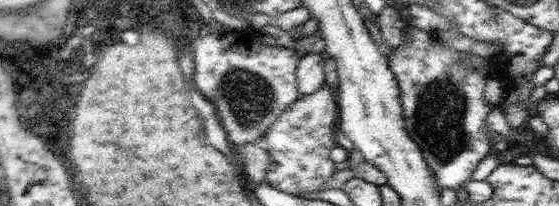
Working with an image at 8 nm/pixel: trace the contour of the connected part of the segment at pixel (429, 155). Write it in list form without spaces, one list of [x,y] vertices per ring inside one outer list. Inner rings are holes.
[[[405,26],[405,32],[411,38],[389,60],[389,70],[399,84],[405,132],[421,150],[437,186],[441,190],[459,190],[471,180],[477,164],[491,152],[485,114],[493,106],[483,102],[483,84],[489,76],[457,66],[461,52],[443,48],[439,40],[431,42],[435,36],[427,36],[411,26]]]

